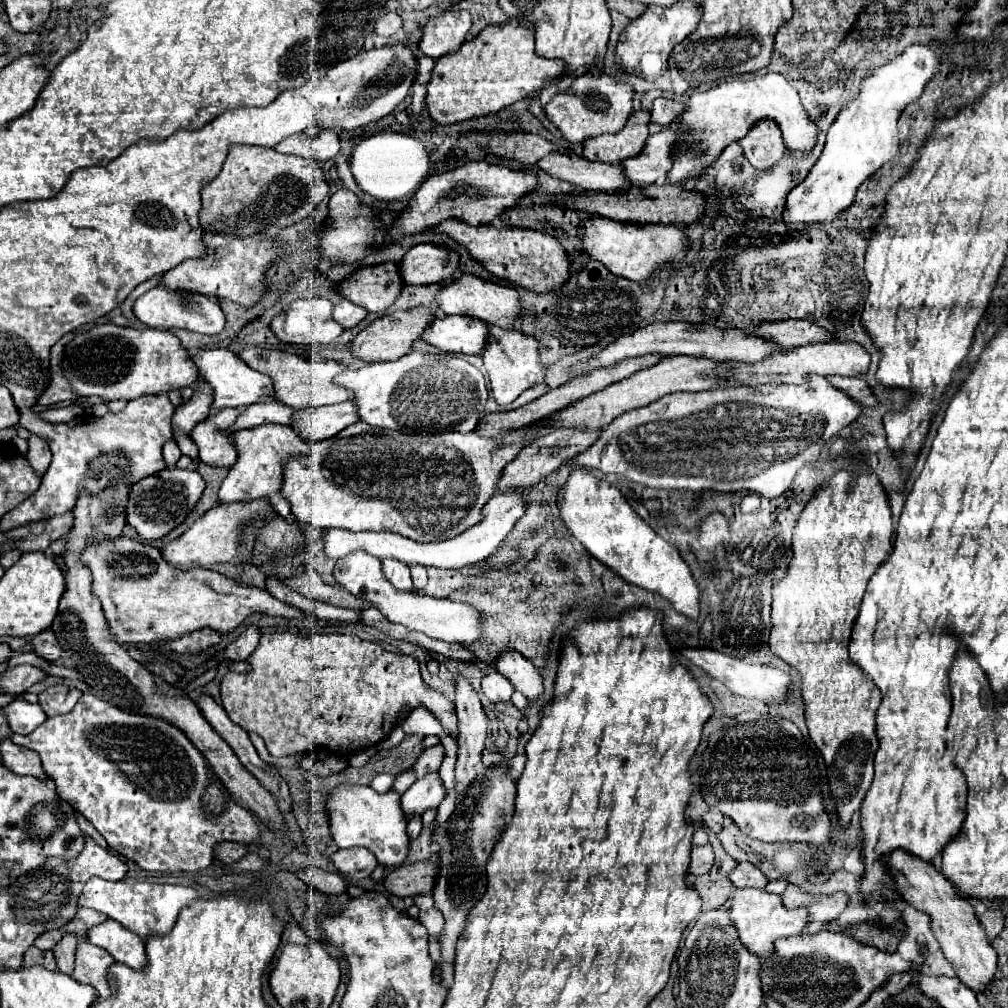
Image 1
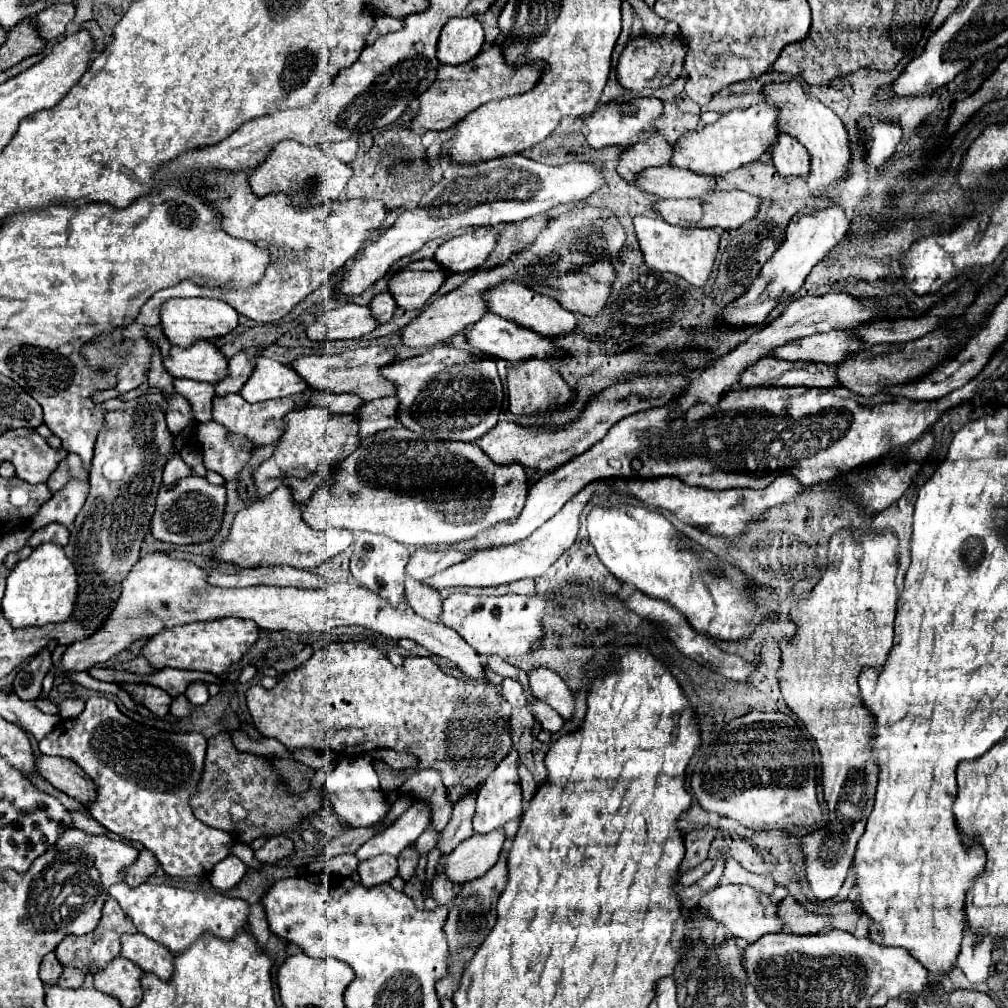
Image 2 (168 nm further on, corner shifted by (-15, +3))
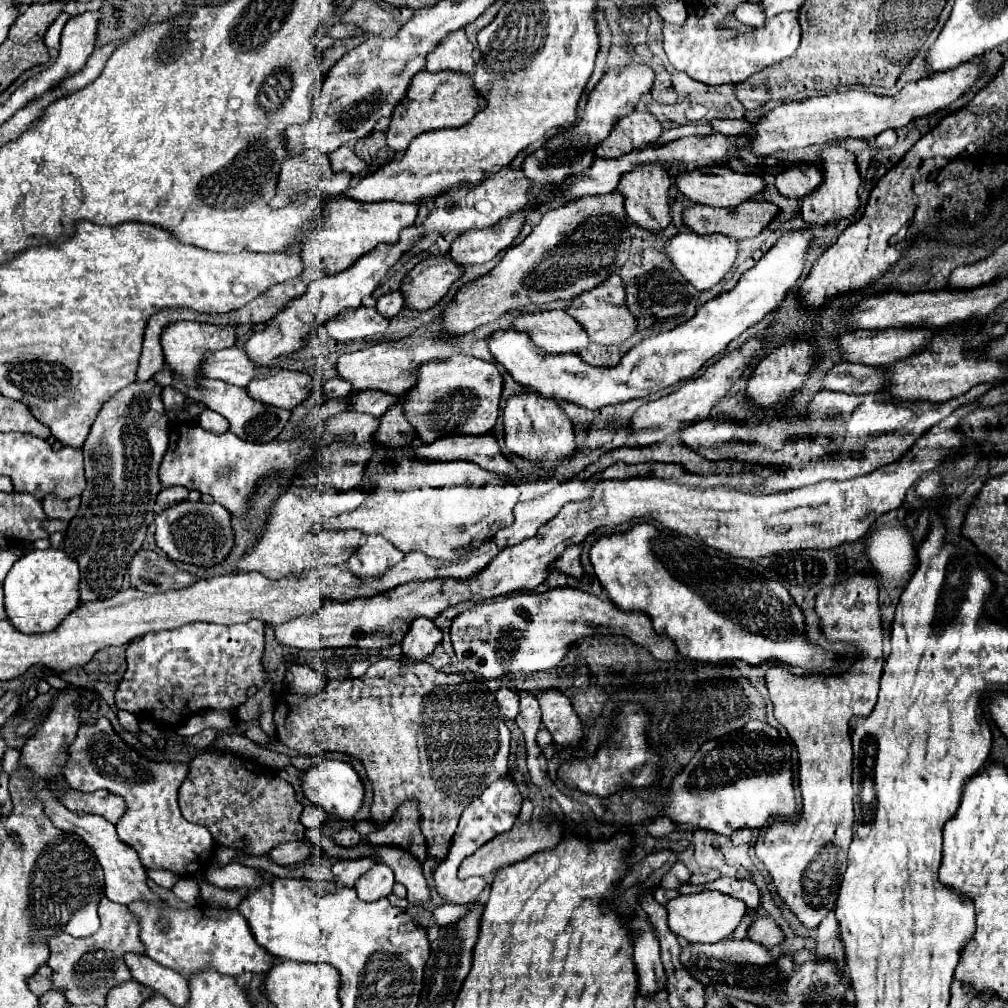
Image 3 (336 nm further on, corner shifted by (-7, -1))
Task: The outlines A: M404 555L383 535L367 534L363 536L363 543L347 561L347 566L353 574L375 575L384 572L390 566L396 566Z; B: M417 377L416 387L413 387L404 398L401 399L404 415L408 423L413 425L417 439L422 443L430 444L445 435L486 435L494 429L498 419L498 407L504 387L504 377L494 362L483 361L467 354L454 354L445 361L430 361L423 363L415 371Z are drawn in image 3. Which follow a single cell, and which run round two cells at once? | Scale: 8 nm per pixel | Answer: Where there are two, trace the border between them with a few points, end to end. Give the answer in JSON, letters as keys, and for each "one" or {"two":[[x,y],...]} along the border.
{"A":"one","B":"one"}

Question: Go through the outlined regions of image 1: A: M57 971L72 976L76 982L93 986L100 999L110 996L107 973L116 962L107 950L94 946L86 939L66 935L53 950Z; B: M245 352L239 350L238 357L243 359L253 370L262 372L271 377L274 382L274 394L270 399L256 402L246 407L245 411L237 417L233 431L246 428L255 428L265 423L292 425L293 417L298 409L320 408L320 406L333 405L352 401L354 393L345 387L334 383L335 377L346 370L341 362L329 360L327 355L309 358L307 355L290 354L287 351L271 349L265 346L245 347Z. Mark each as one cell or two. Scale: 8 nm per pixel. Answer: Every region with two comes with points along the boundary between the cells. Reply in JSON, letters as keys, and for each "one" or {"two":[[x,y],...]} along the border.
{"A":{"two":[[80,938],[74,954],[72,975]]},"B":{"two":[[271,398],[286,405],[292,405],[297,409]]}}

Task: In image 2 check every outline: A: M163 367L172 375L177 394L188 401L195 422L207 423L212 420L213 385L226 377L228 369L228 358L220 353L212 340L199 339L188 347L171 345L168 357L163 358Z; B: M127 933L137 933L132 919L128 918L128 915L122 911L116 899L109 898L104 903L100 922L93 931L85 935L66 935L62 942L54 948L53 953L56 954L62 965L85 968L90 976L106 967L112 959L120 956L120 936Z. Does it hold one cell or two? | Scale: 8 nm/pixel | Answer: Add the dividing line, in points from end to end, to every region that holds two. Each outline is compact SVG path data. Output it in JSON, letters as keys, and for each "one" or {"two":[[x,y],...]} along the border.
{"A":{"two":[[173,379],[192,378],[208,382],[212,385]]},"B":"one"}

